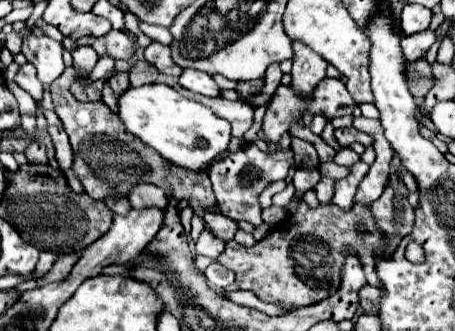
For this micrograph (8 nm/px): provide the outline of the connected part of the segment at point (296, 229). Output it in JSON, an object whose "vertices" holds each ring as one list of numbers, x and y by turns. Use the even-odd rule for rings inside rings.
{"vertices":[[302,201,292,217,288,217,280,227,272,229,272,233,264,241,258,241,254,247,242,247,236,241,228,241,226,249,217,260,198,255,194,263,203,273,210,263,220,261,224,267,236,273,238,289,248,289,258,299,268,303,282,303,282,307,288,311,290,307,314,305,334,295,340,287,340,271,348,255,358,257,368,283,382,289,372,255,392,259,385,241,385,236,376,226,374,215,370,215,370,207,362,207,362,203,354,203,350,211,340,211,340,207,332,201,320,203,316,209],[358,221,362,221,368,229,366,241,356,235]]}

